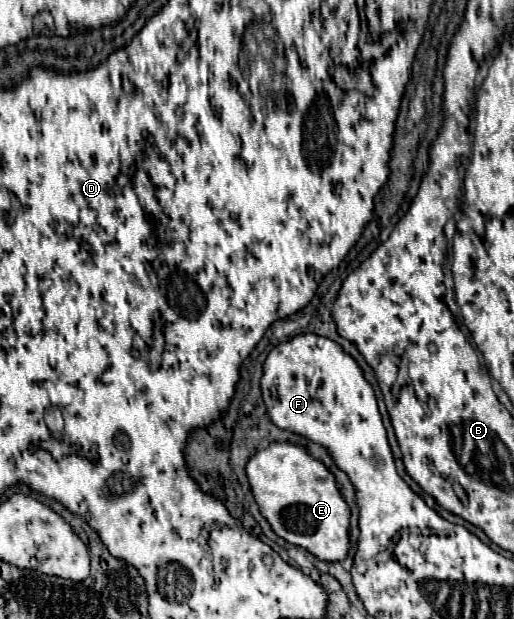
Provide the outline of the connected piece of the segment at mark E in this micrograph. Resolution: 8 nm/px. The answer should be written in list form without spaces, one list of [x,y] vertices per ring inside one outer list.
[[[271,443],[269,447],[261,449],[247,461],[247,479],[251,485],[251,493],[255,503],[259,505],[261,515],[267,519],[271,529],[291,545],[307,549],[321,561],[343,561],[349,551],[349,507],[343,501],[335,477],[315,461],[303,447],[295,447],[291,443]]]

